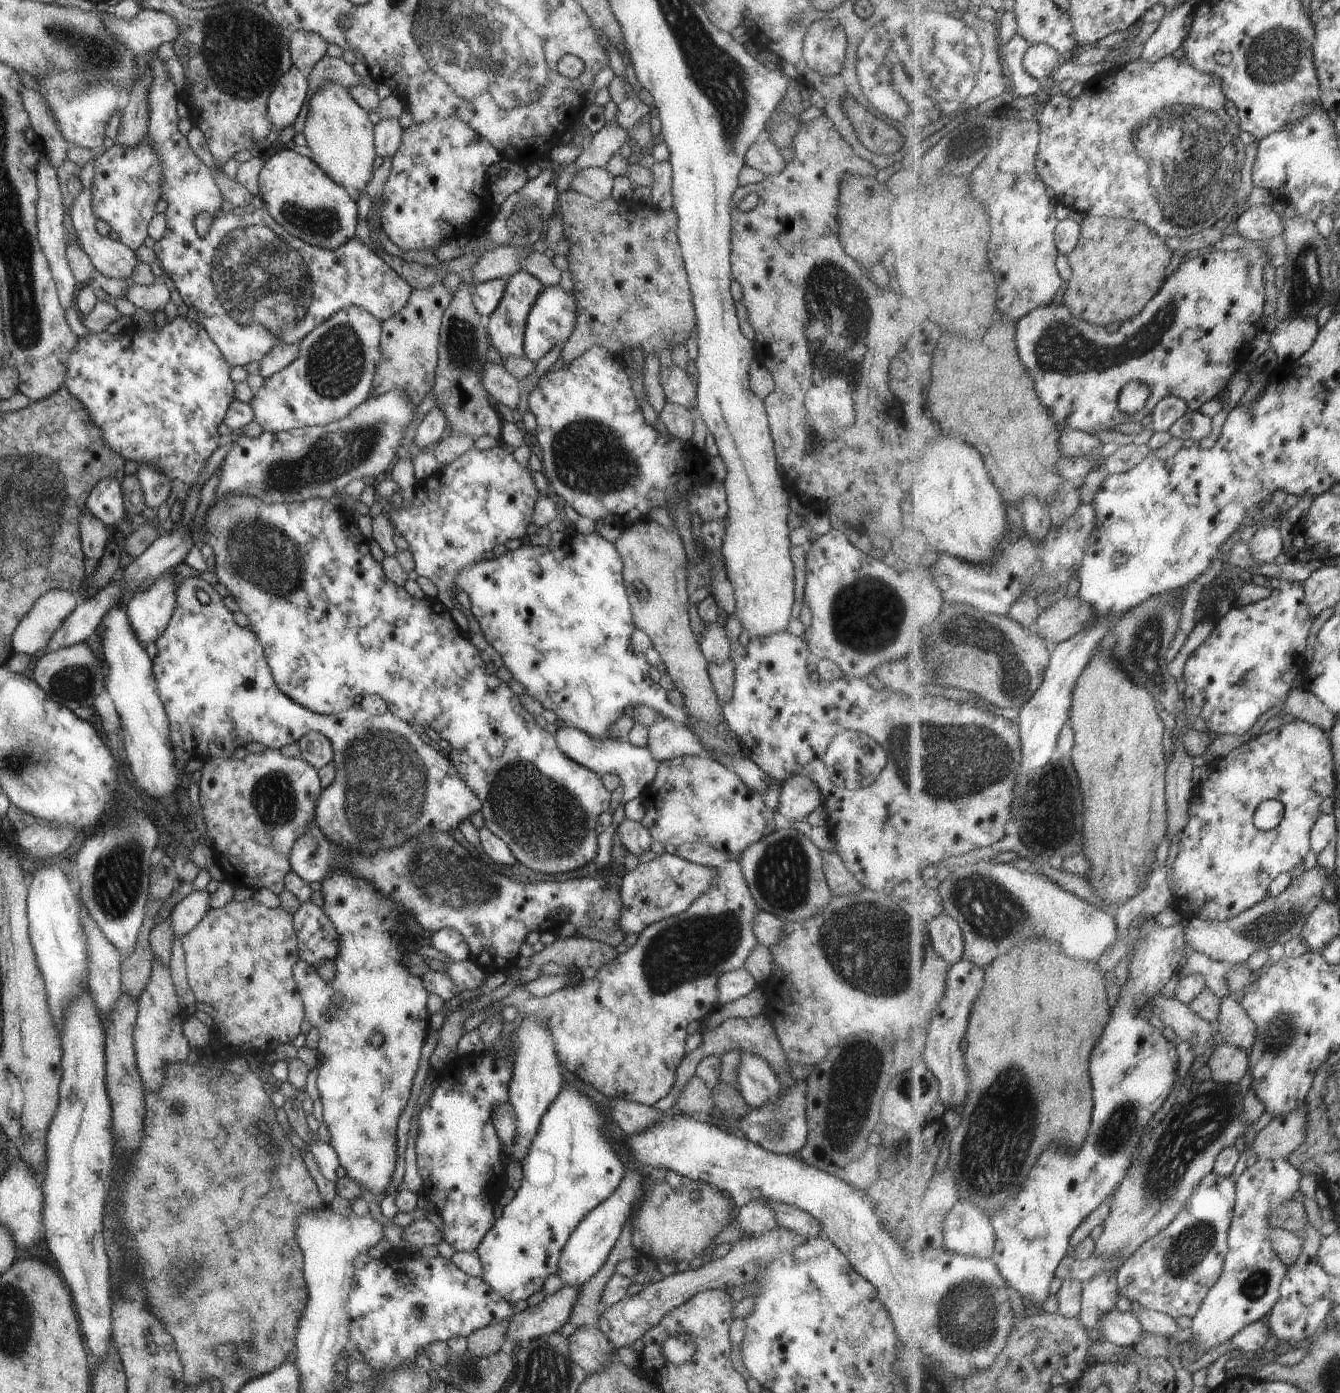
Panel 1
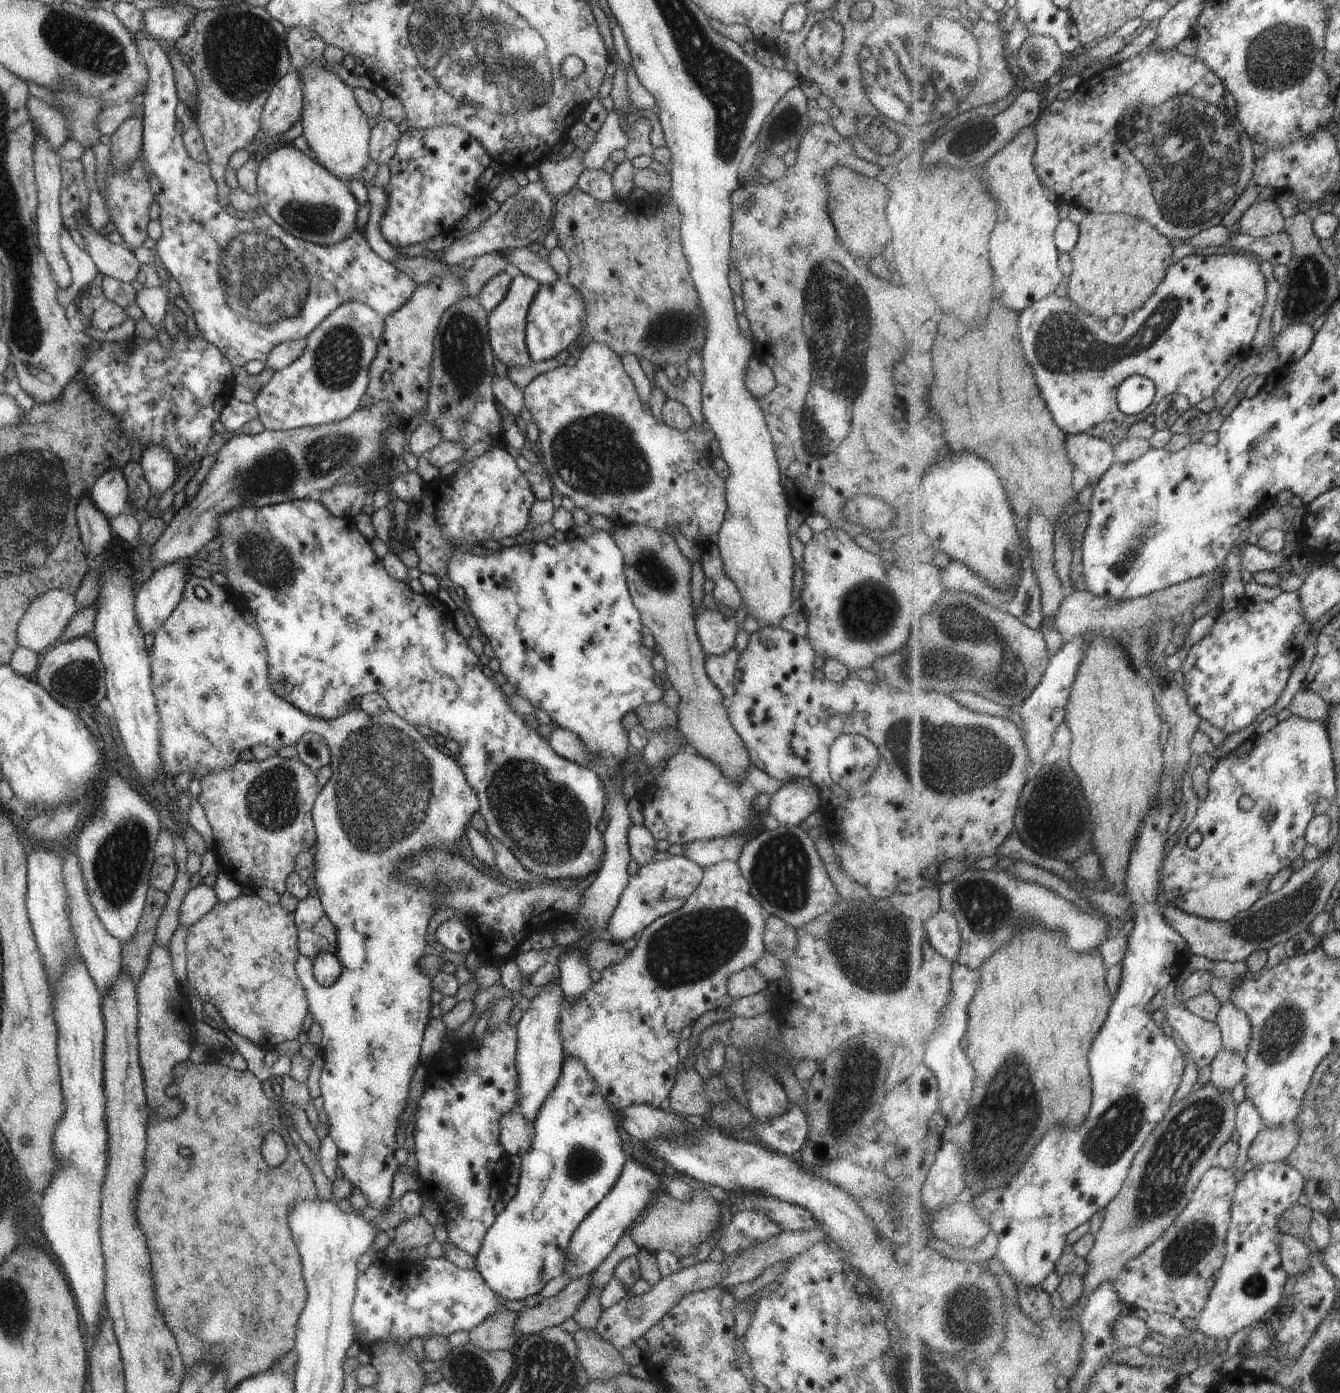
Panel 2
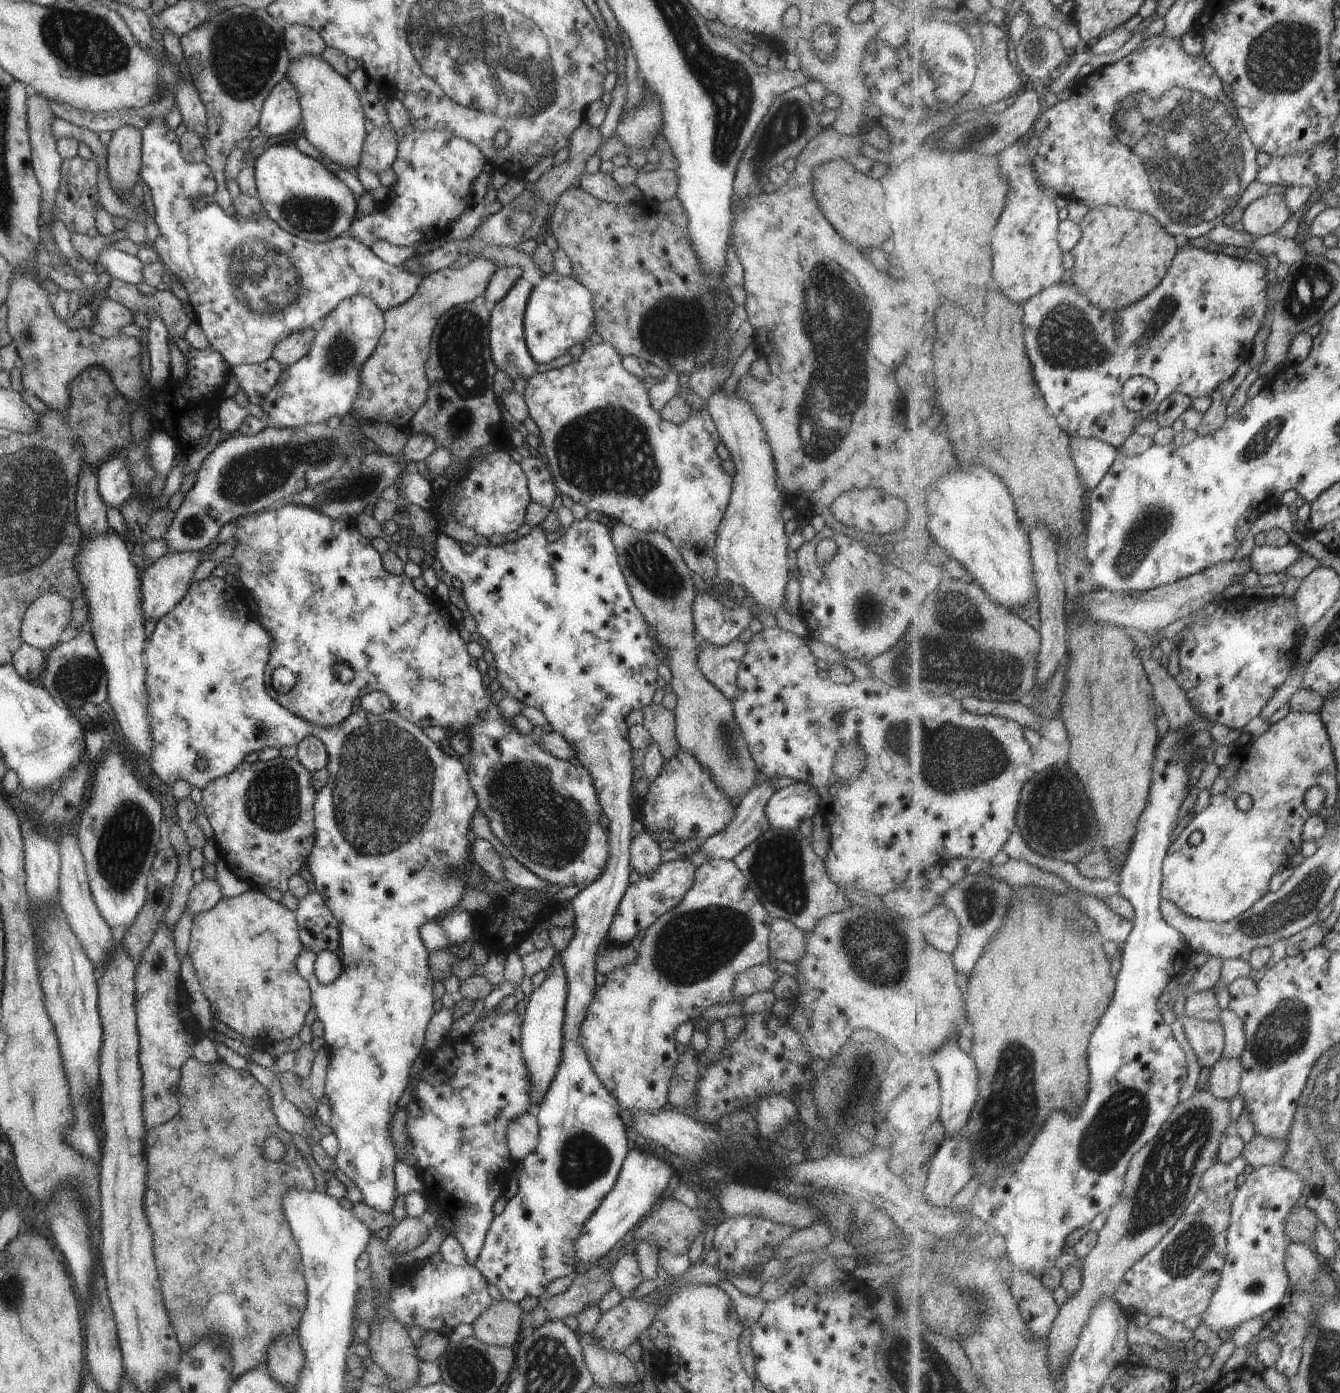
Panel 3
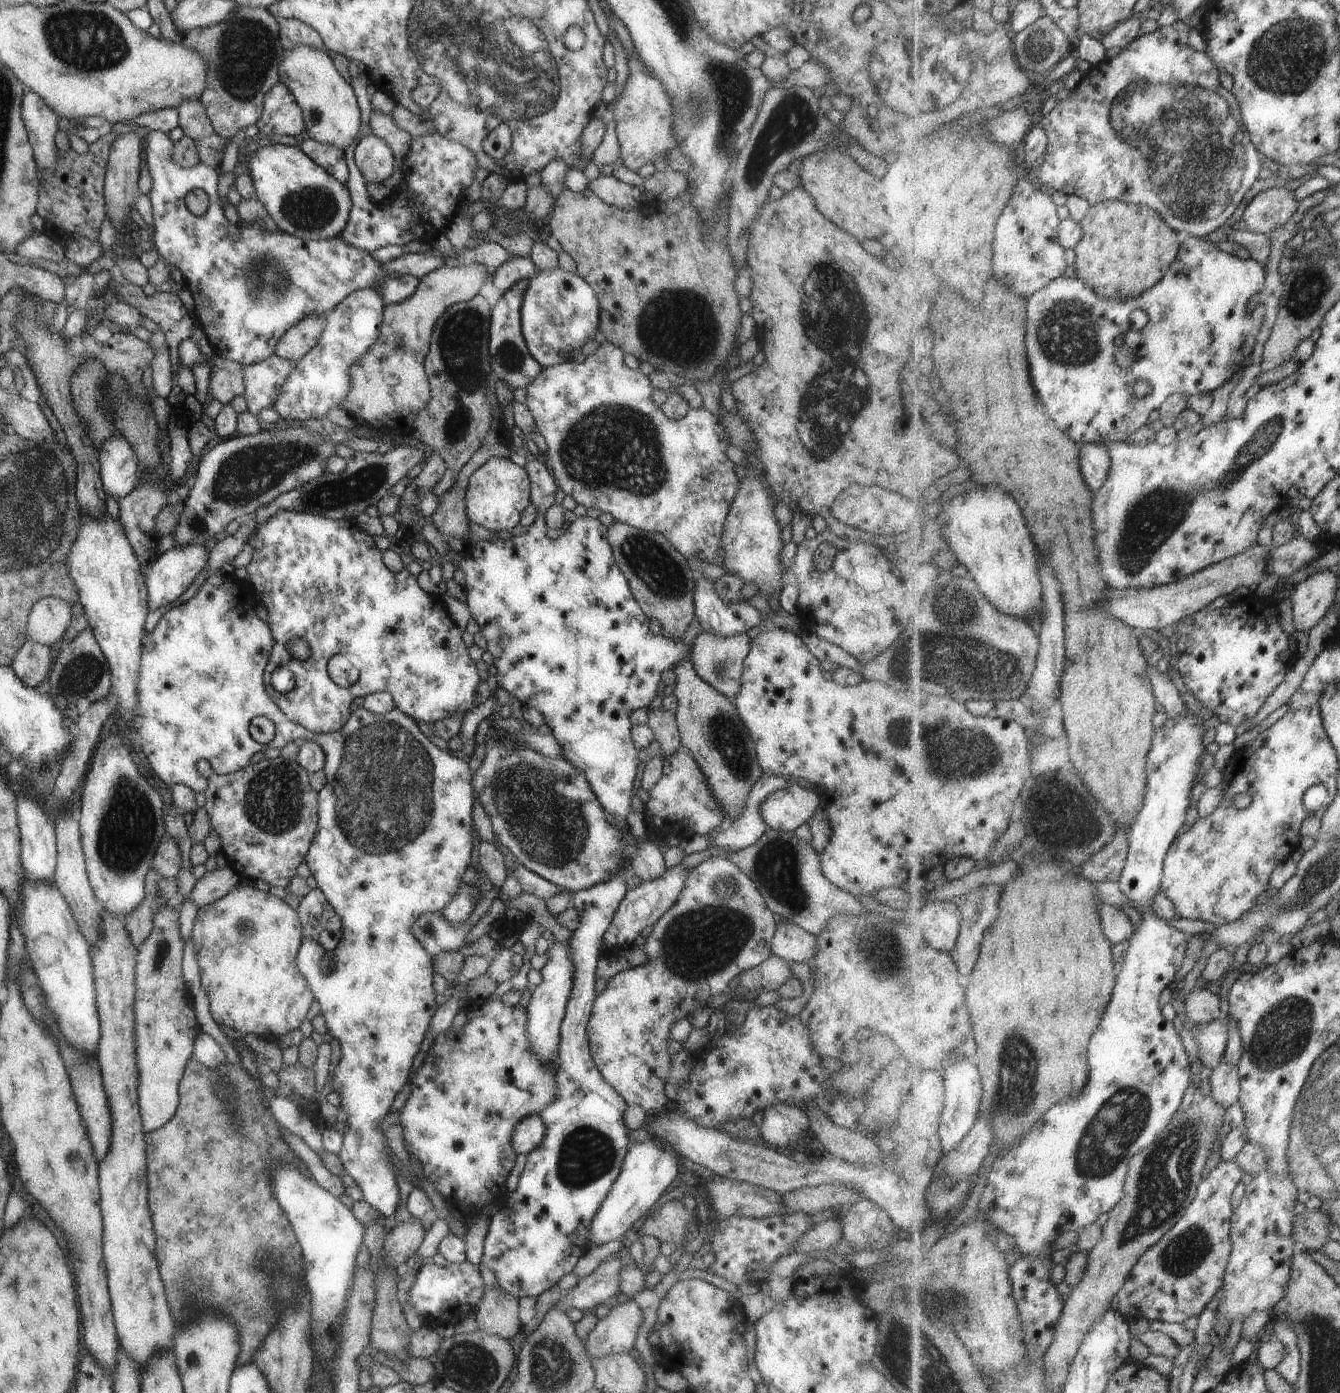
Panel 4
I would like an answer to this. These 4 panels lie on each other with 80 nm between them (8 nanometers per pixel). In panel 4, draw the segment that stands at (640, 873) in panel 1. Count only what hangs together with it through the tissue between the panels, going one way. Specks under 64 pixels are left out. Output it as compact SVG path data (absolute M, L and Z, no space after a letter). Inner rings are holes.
M677 864L676 866L665 868L661 872L661 876L642 880L638 886L627 890L623 898L621 898L613 918L611 918L611 923L607 926L607 930L602 936L601 949L629 947L637 936L645 934L659 920L661 914L664 914L669 909L669 906L675 903L689 871L690 868L683 868L680 864Z

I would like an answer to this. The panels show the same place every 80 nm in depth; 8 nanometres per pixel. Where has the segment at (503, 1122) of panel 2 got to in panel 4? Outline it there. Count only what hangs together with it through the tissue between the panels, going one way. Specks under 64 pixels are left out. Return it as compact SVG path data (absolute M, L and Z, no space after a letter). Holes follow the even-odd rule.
M529 1114L515 1124L513 1134L509 1138L509 1144L516 1155L527 1155L539 1146L544 1133L545 1128L541 1118L537 1114Z

